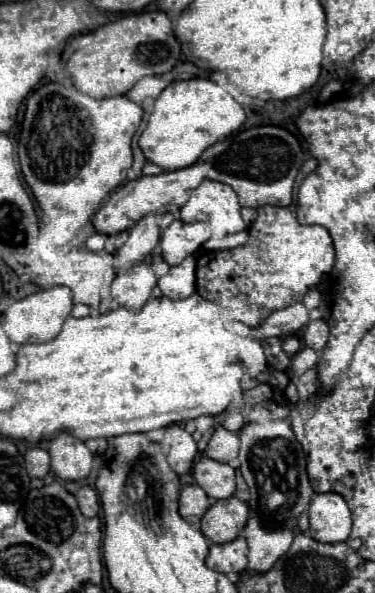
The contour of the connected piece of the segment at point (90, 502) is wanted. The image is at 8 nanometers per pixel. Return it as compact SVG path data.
M83 486L83 488L79 488L79 490L75 492L75 496L77 496L77 500L79 500L79 506L81 506L83 516L93 518L93 516L99 514L99 508L101 508L101 506L99 506L99 500L97 500L97 494L95 494L93 488Z

